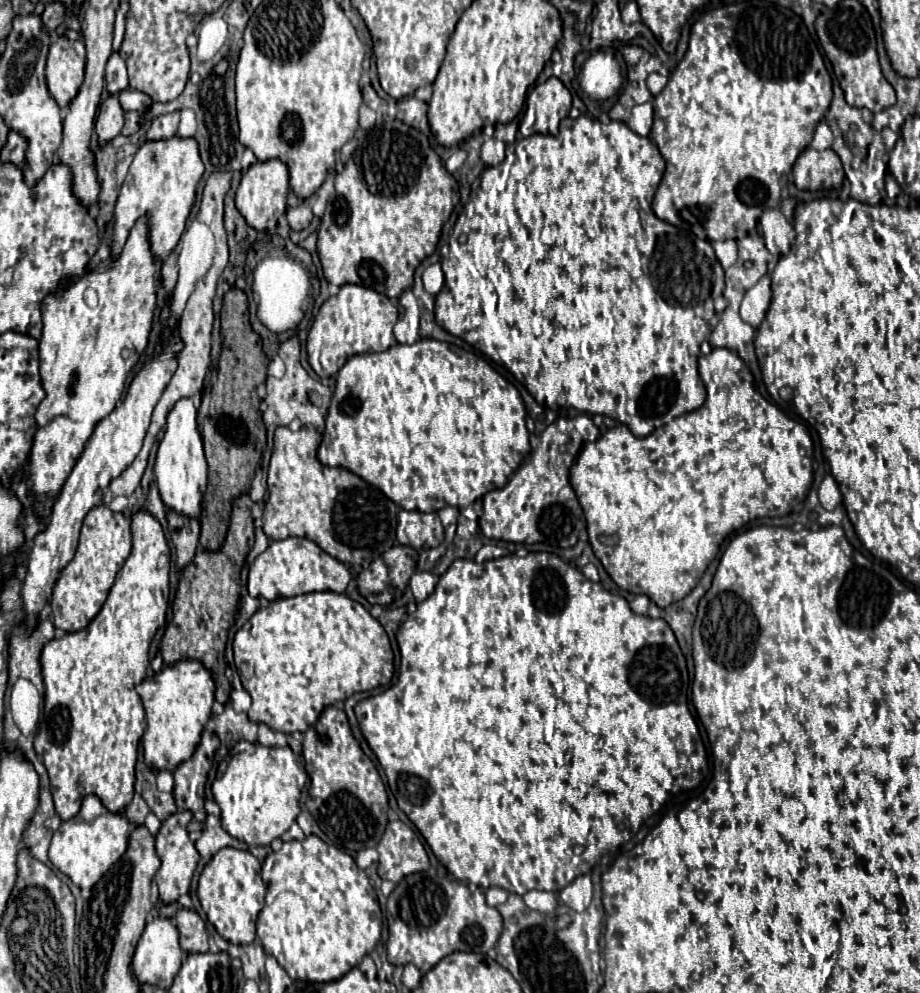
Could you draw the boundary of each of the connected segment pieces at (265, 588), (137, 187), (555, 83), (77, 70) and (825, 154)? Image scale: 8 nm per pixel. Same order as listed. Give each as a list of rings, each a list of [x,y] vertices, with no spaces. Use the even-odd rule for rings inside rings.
[[[286,538],[272,542],[252,564],[248,572],[248,592],[252,598],[288,598],[308,592],[344,592],[350,582],[348,568],[326,554],[318,544],[308,538]]]
[[[172,138],[162,142],[146,142],[136,152],[128,176],[120,188],[120,196],[114,210],[114,232],[110,258],[116,260],[118,252],[122,252],[130,228],[138,222],[138,218],[148,218],[148,240],[156,262],[162,262],[168,254],[174,252],[190,208],[196,198],[196,186],[204,174],[204,164],[198,154],[198,144],[194,138]]]
[[[548,78],[544,84],[536,84],[527,96],[524,120],[519,125],[523,137],[534,133],[558,134],[558,124],[568,116],[572,96],[558,78]]]
[[[56,36],[46,62],[46,84],[60,108],[66,108],[82,86],[86,52],[82,42]]]
[[[806,148],[794,164],[794,182],[800,190],[840,188],[842,180],[842,160],[838,160],[838,154],[832,148],[822,152]]]

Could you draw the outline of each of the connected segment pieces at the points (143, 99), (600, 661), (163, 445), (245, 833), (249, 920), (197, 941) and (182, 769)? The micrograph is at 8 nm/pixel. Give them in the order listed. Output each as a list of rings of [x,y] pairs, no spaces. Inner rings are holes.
[[[126,90],[118,98],[120,98],[120,106],[122,106],[124,112],[140,110],[142,106],[150,106],[152,104],[150,96],[146,96],[144,92],[138,92],[138,90]]]
[[[530,552],[528,556],[502,556],[498,560],[488,560],[488,562],[474,562],[474,560],[454,560],[448,568],[448,572],[438,580],[436,584],[436,590],[434,594],[430,594],[424,602],[418,604],[416,612],[408,616],[406,622],[400,624],[398,632],[396,632],[396,640],[398,640],[398,646],[400,646],[400,676],[398,676],[398,682],[378,694],[378,696],[372,696],[372,698],[366,698],[362,702],[356,704],[354,712],[356,712],[356,718],[358,718],[358,724],[360,724],[360,730],[368,742],[368,746],[372,748],[372,752],[376,754],[380,766],[384,768],[386,772],[386,778],[388,778],[388,786],[392,790],[392,794],[396,796],[396,802],[400,806],[400,810],[410,818],[410,822],[420,830],[420,834],[426,838],[428,846],[432,848],[434,856],[440,860],[440,864],[456,878],[456,880],[462,880],[462,882],[472,882],[480,888],[490,888],[490,886],[500,886],[512,894],[520,894],[524,896],[528,890],[548,890],[548,892],[554,892],[554,890],[562,890],[566,884],[570,884],[570,880],[582,876],[582,874],[588,874],[596,862],[600,862],[602,854],[606,852],[616,852],[622,844],[630,842],[632,836],[640,830],[640,826],[656,814],[656,810],[660,806],[664,806],[668,800],[672,800],[674,796],[682,794],[682,792],[690,792],[690,790],[696,790],[702,780],[708,776],[708,760],[706,760],[706,750],[704,750],[704,744],[702,744],[702,738],[698,734],[698,726],[688,710],[688,670],[686,670],[686,658],[684,654],[680,652],[680,646],[674,638],[674,632],[670,630],[670,626],[658,618],[650,618],[650,616],[640,616],[640,614],[634,614],[628,606],[628,602],[622,598],[622,596],[616,596],[616,594],[610,594],[608,590],[602,588],[600,582],[592,582],[588,578],[584,578],[584,574],[562,562],[558,556],[554,554],[548,554],[548,552]]]
[[[182,398],[166,416],[166,432],[158,446],[154,464],[154,480],[160,490],[162,502],[184,516],[200,516],[200,502],[206,490],[206,458],[202,438],[196,424],[196,408],[192,398]]]
[[[240,740],[228,754],[226,770],[212,782],[212,794],[220,806],[221,824],[224,830],[244,840],[248,846],[268,846],[274,838],[280,838],[296,816],[300,814],[300,794],[308,775],[290,746],[270,748],[258,742]]]
[[[222,848],[218,850],[210,864],[206,864],[200,882],[198,898],[208,920],[214,924],[216,932],[232,944],[250,944],[256,938],[256,918],[264,908],[266,884],[260,876],[260,862],[246,850]]]
[[[180,908],[174,916],[176,926],[180,930],[180,946],[186,952],[206,952],[208,950],[208,934],[206,924],[198,916],[196,910]]]
[[[202,742],[194,756],[186,762],[182,762],[174,770],[174,800],[178,810],[190,810],[194,814],[194,820],[190,820],[188,830],[202,830],[206,820],[204,810],[204,784],[210,770],[210,758],[206,752],[206,744]]]

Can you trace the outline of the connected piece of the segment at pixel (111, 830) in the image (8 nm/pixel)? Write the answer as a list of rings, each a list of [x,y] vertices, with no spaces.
[[[86,796],[82,802],[82,810],[72,820],[62,822],[60,828],[54,832],[48,852],[50,862],[78,888],[92,888],[126,852],[128,832],[130,826],[122,814],[112,814],[96,796]]]

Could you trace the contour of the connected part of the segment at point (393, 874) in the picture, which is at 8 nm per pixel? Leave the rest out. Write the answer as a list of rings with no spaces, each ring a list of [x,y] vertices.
[[[400,820],[388,822],[376,850],[380,854],[378,876],[382,880],[392,880],[398,884],[404,876],[430,868],[428,854],[420,838]]]

